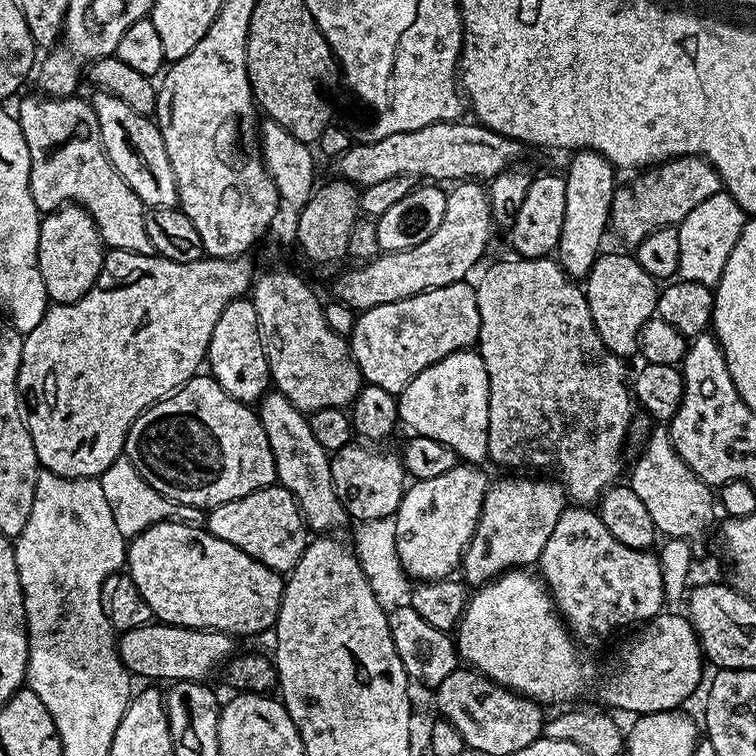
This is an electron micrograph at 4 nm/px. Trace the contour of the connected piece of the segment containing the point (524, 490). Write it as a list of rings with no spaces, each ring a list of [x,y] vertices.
[[[508,474],[505,480],[500,480],[491,485],[480,507],[480,520],[476,523],[476,529],[472,535],[472,541],[468,543],[468,549],[464,551],[462,561],[462,573],[472,586],[483,586],[493,578],[512,569],[520,570],[524,564],[535,565],[539,561],[542,550],[554,534],[554,526],[558,522],[560,513],[566,507],[566,493],[555,479],[552,480],[523,480],[523,475]]]

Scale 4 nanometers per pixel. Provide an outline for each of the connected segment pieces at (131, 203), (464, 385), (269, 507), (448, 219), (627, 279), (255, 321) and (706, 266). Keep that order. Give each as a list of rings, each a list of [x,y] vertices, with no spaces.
[[[43,94],[35,95],[26,97],[20,104],[20,112],[18,111],[20,129],[26,138],[26,146],[30,150],[32,159],[30,190],[34,198],[34,206],[42,214],[71,204],[84,208],[92,216],[101,240],[109,249],[121,248],[143,256],[153,255],[150,237],[146,235],[144,203],[138,198],[138,194],[134,194],[134,190],[130,190],[122,174],[118,174],[118,170],[114,170],[114,166],[108,161],[100,141],[98,118],[94,114],[91,103],[87,99],[79,100],[80,96],[76,94],[58,98]]]
[[[465,350],[452,352],[442,362],[422,370],[418,378],[414,378],[403,392],[399,393],[399,423],[404,424],[417,436],[434,438],[434,442],[442,442],[442,446],[450,446],[454,454],[464,462],[480,466],[488,460],[488,423],[490,422],[490,378],[486,378],[486,366],[482,362],[479,351]]]
[[[279,486],[259,488],[237,500],[222,502],[207,516],[206,528],[213,536],[230,542],[230,546],[238,546],[238,550],[259,560],[265,569],[273,568],[283,574],[291,573],[310,543],[310,532],[296,505],[296,497]]]
[[[460,182],[453,192],[446,195],[444,221],[418,246],[401,252],[386,252],[367,262],[348,268],[336,280],[339,303],[349,304],[353,310],[382,306],[386,302],[398,302],[426,290],[461,283],[464,276],[484,256],[494,223],[491,202],[485,185],[480,182]]]
[[[605,251],[594,262],[582,284],[584,297],[590,306],[590,318],[598,330],[598,338],[621,358],[636,356],[642,326],[656,315],[657,281],[652,279],[642,266],[638,266],[635,255],[623,256],[620,252]]]
[[[251,299],[232,300],[226,310],[222,310],[222,318],[218,318],[218,326],[210,334],[206,368],[210,375],[238,402],[252,406],[270,388],[268,371],[268,355],[264,349],[264,337],[260,331],[258,310],[254,310]]]
[[[723,190],[698,202],[698,206],[694,206],[694,210],[690,210],[690,214],[686,214],[686,218],[676,228],[680,254],[679,279],[698,280],[709,286],[719,284],[730,258],[730,250],[734,250],[745,223],[746,214],[738,202],[734,202],[734,198]]]

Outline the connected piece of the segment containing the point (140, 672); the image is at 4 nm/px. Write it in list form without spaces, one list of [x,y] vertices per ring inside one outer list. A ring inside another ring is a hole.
[[[151,622],[138,626],[134,629],[123,631],[117,641],[117,652],[123,665],[126,666],[128,672],[144,682],[160,682],[156,680],[168,680],[167,682],[175,682],[178,680],[198,680],[207,681],[216,668],[220,667],[233,655],[233,646],[235,641],[233,637],[224,632],[209,632],[207,629],[195,629],[174,627],[171,624],[161,624],[159,622]]]

